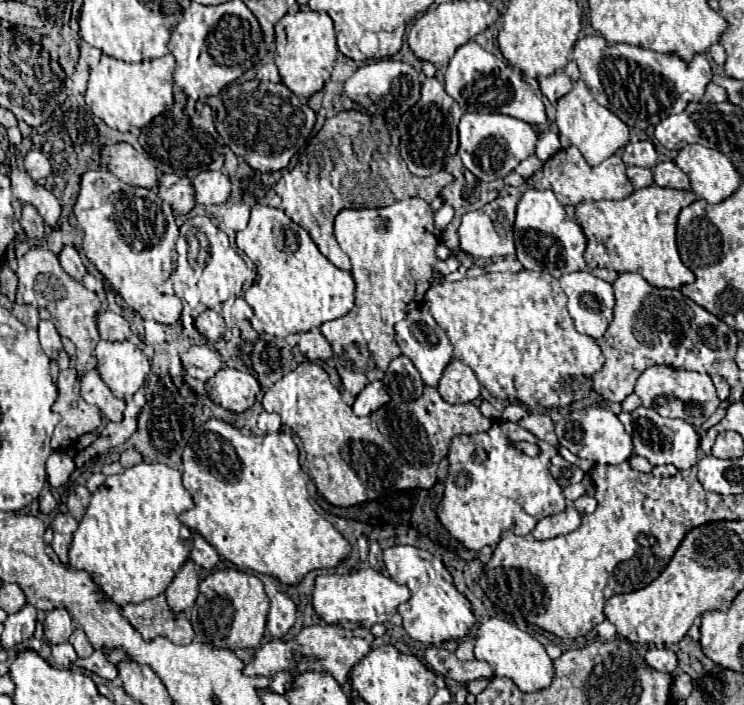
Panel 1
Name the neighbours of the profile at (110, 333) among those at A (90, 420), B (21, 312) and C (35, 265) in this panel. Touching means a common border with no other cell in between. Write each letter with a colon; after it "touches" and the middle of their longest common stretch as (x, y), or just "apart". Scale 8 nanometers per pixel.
A: apart
B: apart
C: touches (97, 325)

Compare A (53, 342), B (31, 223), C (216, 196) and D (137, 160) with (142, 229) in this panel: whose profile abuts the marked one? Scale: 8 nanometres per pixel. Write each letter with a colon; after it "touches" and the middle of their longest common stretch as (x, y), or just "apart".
A: apart
B: apart
C: apart
D: touches (126, 182)

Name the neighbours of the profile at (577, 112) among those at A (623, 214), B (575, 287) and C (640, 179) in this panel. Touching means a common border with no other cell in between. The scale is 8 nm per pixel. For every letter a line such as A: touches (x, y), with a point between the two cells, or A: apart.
A: apart
B: apart
C: apart

